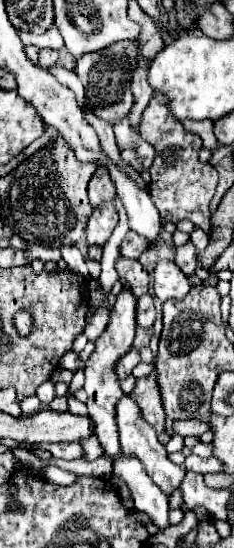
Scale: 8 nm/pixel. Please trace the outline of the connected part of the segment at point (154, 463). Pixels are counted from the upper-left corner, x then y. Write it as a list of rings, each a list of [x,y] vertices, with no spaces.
[[[124,395],[120,401],[118,401],[118,407],[116,407],[116,423],[118,423],[118,433],[120,433],[120,445],[122,445],[122,451],[126,455],[134,455],[146,469],[146,473],[150,475],[150,479],[166,493],[166,495],[172,495],[184,475],[186,475],[186,467],[184,465],[174,465],[170,459],[168,459],[168,453],[166,453],[166,447],[158,441],[156,437],[156,431],[142,419],[140,415],[140,409],[138,405],[132,401],[130,395]]]

